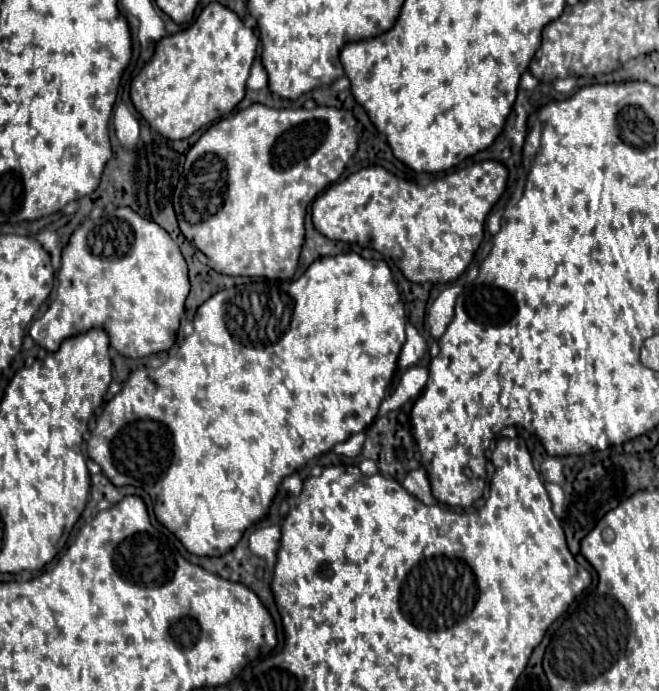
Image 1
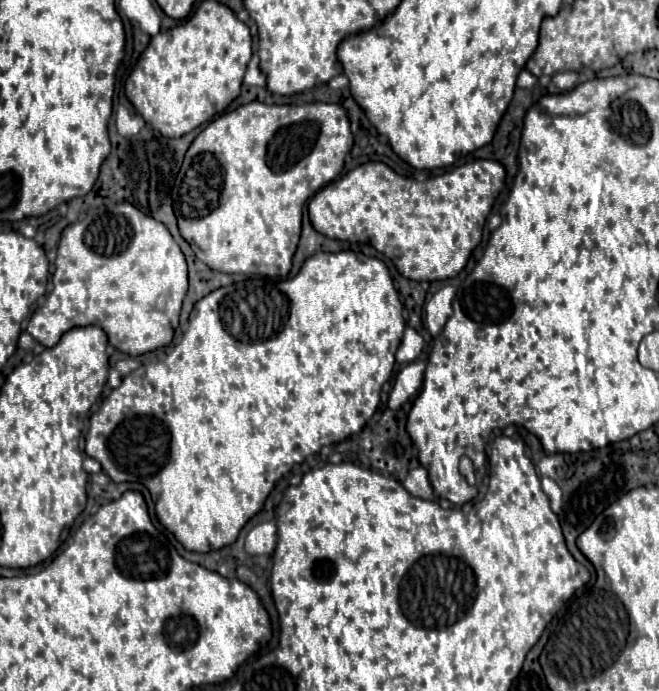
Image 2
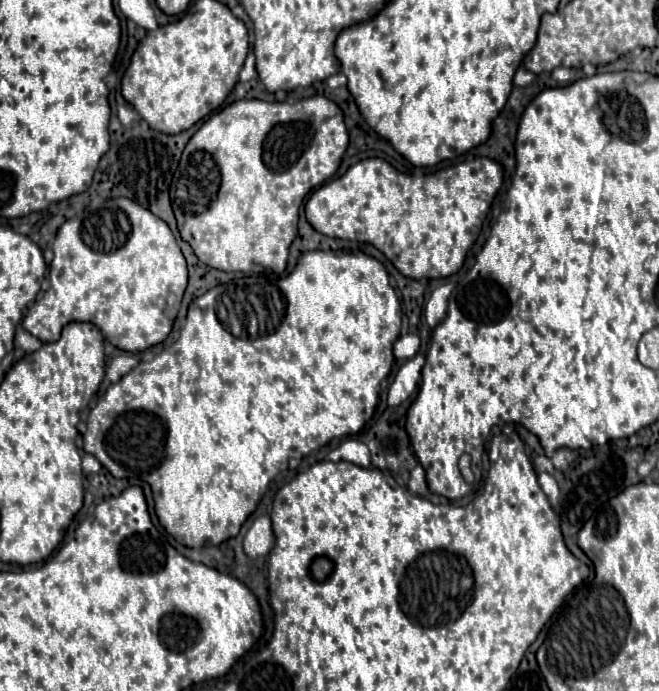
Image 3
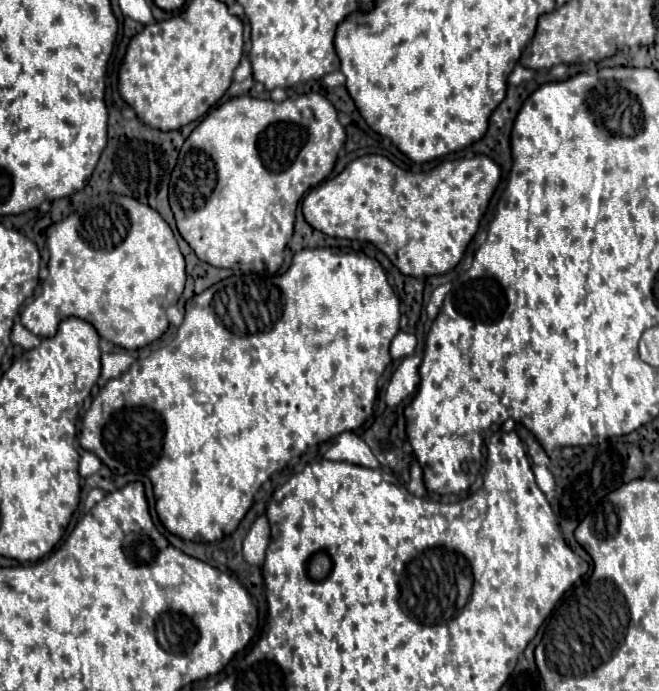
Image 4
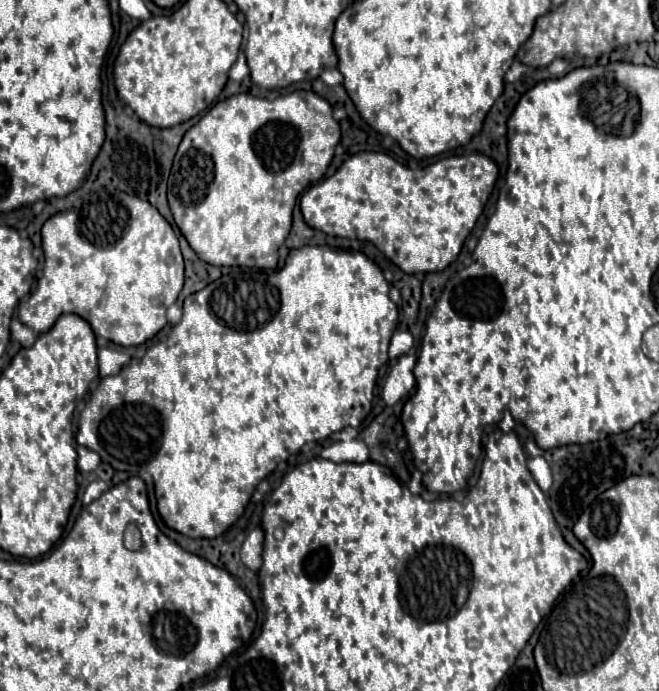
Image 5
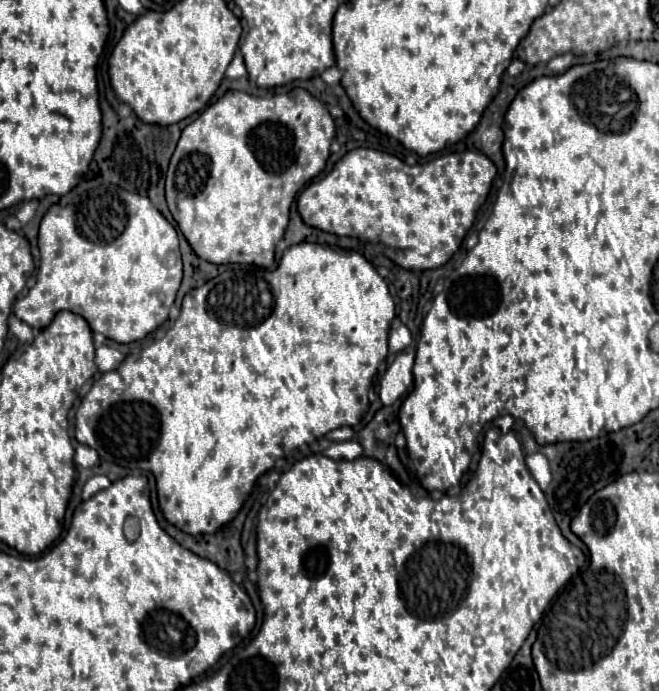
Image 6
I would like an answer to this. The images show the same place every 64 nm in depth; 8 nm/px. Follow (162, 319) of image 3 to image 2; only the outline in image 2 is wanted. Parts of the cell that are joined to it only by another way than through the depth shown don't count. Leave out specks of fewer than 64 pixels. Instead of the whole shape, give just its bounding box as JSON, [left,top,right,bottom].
[26,202,188,356]

